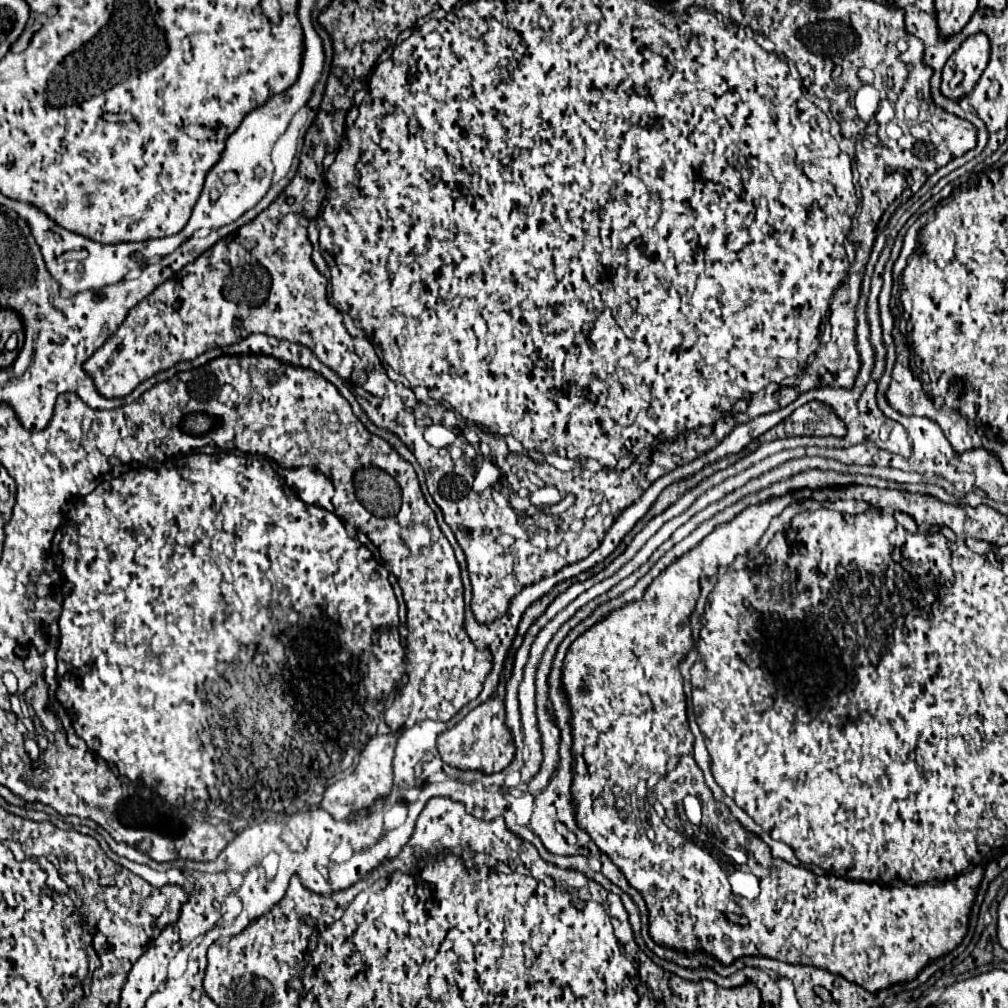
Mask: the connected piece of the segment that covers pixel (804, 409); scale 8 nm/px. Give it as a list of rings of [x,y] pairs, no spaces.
[[[807,402],[789,416],[793,424],[793,434],[807,436],[837,436],[847,434],[845,424],[821,402]]]

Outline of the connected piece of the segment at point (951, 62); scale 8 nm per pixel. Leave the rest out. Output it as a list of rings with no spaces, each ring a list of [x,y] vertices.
[[[985,34],[969,36],[959,50],[945,62],[941,78],[941,94],[951,100],[959,100],[971,94],[975,82],[983,74],[989,62],[989,40]]]

